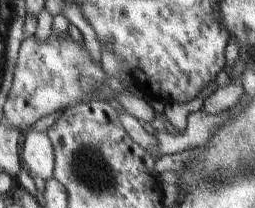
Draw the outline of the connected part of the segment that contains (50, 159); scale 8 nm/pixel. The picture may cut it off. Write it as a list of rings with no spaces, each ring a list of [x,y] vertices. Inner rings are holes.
[[[28,129],[21,143],[21,153],[29,172],[36,173],[44,181],[53,177],[55,155],[47,133]]]

